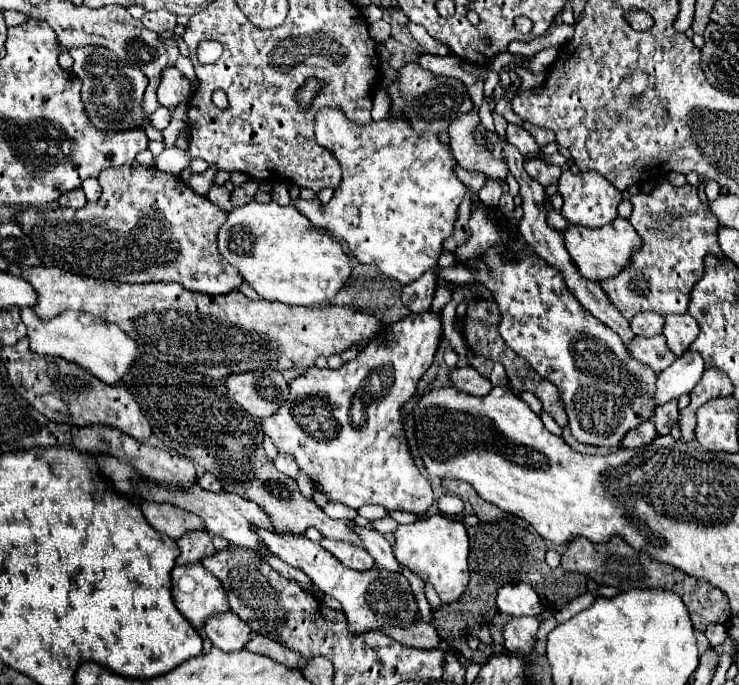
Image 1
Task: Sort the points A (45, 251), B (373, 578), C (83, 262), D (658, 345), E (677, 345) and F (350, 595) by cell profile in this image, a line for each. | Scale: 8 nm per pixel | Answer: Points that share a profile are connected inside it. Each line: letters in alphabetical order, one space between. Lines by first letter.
A C
B F
D
E

